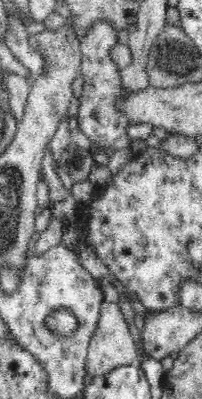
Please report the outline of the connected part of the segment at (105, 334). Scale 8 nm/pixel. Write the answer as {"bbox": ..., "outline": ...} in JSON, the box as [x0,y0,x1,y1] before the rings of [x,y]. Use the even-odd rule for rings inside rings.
{"bbox":[84,301,137,379],"outline":[[[104,301],[101,303],[97,329],[93,332],[93,337],[89,341],[84,365],[87,379],[97,377],[99,373],[109,373],[111,369],[115,369],[119,365],[131,365],[131,363],[136,362],[137,349],[135,348],[135,339],[131,332],[129,332],[127,322],[123,318],[119,304]]]}

